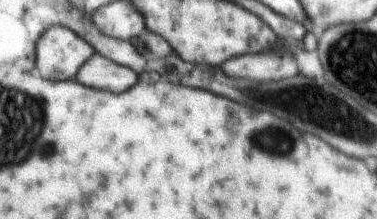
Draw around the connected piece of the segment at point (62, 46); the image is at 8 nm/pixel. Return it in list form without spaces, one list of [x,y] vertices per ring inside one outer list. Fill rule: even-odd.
[[[48,27],[36,41],[39,75],[56,82],[75,80],[79,68],[94,49],[66,27]]]

